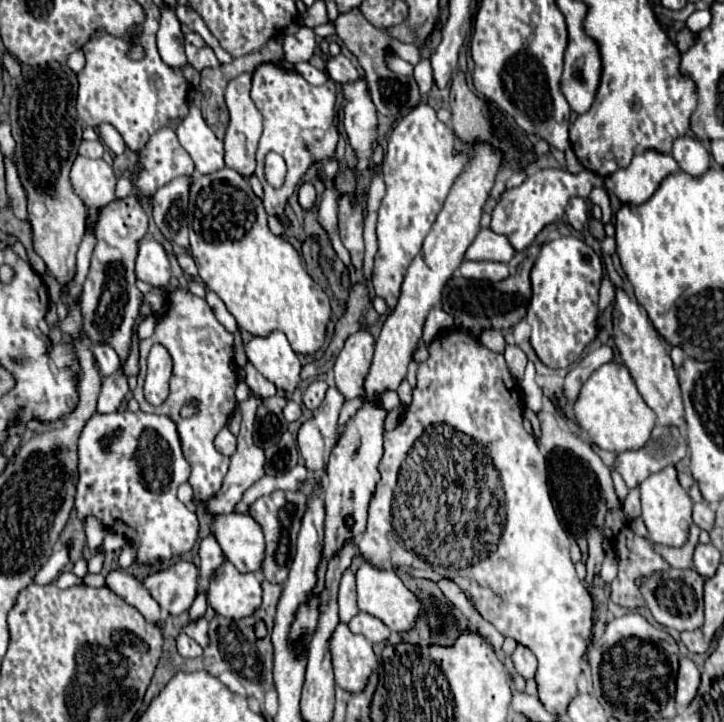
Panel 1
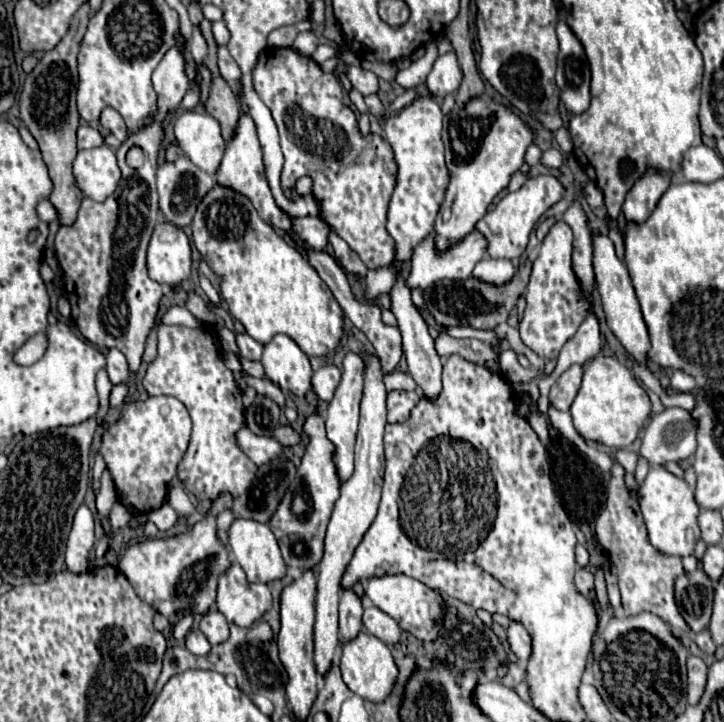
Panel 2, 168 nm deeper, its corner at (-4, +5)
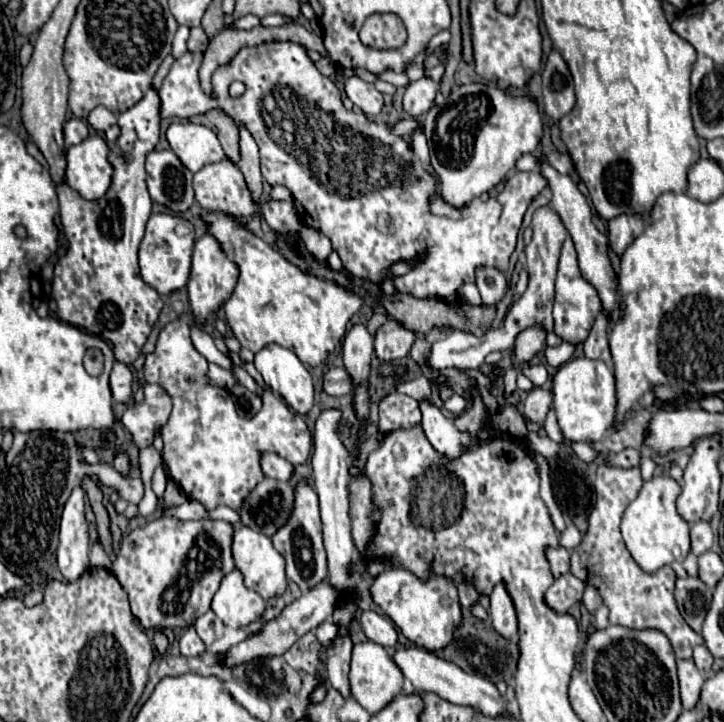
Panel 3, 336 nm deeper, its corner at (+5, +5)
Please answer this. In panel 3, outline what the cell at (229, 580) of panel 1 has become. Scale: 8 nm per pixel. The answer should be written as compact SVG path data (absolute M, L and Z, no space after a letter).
M233 570L221 580L221 586L213 596L211 610L225 622L225 626L243 628L263 614L265 600L243 584L239 570Z

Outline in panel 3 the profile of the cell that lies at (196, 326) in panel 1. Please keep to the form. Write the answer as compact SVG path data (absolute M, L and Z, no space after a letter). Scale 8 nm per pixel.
M183 318L169 322L161 330L155 352L145 360L143 382L157 384L171 396L173 412L161 432L165 444L163 458L177 486L207 510L219 504L233 510L239 508L243 496L263 480L259 452L275 452L291 464L303 464L309 456L313 442L307 424L273 392L267 392L263 408L254 420L239 418L232 394L209 380L207 360L195 350L189 338L189 324Z

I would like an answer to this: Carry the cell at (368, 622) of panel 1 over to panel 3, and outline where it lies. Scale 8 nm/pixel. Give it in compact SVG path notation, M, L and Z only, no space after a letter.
M367 610L361 614L361 626L363 626L363 632L369 640L373 640L385 648L395 646L397 630L387 616L373 612L373 610Z

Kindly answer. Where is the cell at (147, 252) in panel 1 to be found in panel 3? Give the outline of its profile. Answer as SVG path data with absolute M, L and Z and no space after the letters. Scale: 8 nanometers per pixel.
M153 214L147 222L145 236L139 246L139 266L141 278L153 286L159 294L167 296L187 284L191 272L191 252L193 252L193 226L191 222L175 214Z

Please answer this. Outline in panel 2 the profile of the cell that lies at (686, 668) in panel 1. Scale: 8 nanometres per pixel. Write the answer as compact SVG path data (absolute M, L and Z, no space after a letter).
M690 656L688 658L688 704L698 704L700 696L706 688L706 672L708 666L702 658Z

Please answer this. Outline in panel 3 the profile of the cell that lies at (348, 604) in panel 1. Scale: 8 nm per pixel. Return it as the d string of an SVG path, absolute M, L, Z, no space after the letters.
M325 620L319 624L317 628L317 638L325 648L325 656L327 656L327 678L331 682L333 688L337 688L343 698L349 698L349 680L347 680L347 672L349 672L349 660L351 660L351 636L349 634L341 634L339 626L331 620Z

